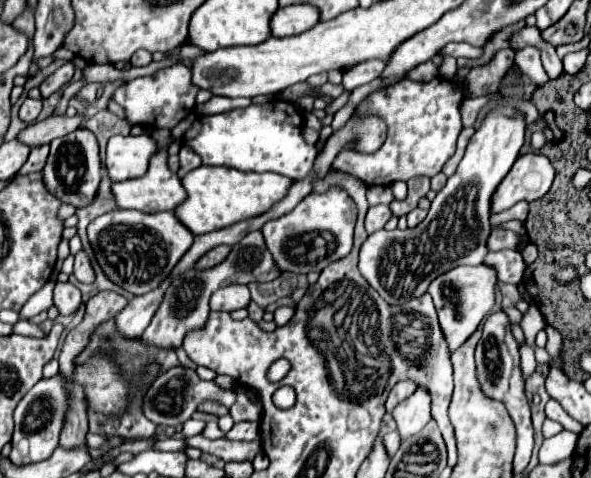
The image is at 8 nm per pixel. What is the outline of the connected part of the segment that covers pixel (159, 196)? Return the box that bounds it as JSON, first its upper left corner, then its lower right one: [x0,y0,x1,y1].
[111,145,187,213]

